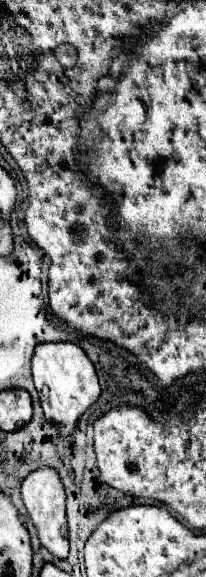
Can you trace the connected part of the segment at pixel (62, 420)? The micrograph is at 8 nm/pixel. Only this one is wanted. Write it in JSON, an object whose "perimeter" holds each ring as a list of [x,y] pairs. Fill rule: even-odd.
{"perimeter":[[[54,342],[38,344],[32,356],[32,378],[38,390],[44,416],[56,428],[58,436],[66,438],[74,432],[80,416],[100,398],[100,384],[96,370],[84,350],[74,342]]]}

